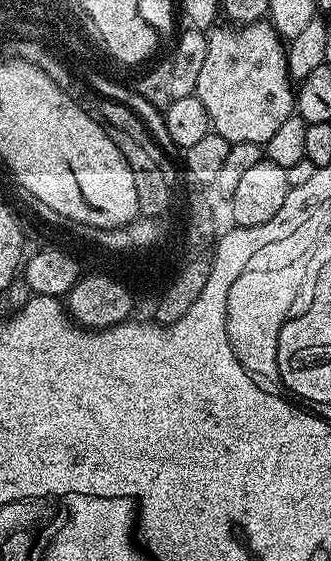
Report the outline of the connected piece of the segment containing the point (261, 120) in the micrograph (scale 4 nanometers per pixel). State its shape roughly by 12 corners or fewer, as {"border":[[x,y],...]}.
{"border":[[268,21],[214,26],[195,92],[229,144],[295,111]]}

